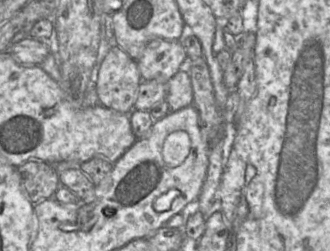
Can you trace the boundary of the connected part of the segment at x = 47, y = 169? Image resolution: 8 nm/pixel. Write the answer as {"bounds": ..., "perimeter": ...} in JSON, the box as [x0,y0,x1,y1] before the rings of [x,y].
{"bounds":[17,160,60,205],"perimeter":[[[29,160],[17,167],[22,187],[35,205],[54,196],[60,186],[53,165],[42,160]]]}

